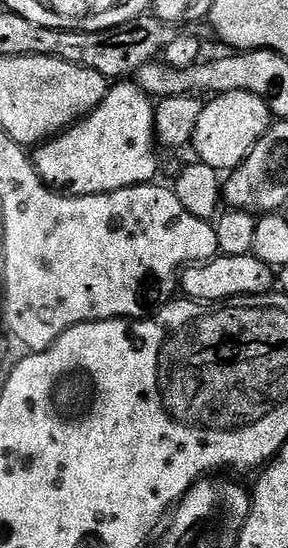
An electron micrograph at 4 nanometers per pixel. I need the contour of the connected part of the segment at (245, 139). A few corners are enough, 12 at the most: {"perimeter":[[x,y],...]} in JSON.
{"perimeter":[[251,92],[210,97],[191,143],[219,172],[243,164],[269,131]]}

